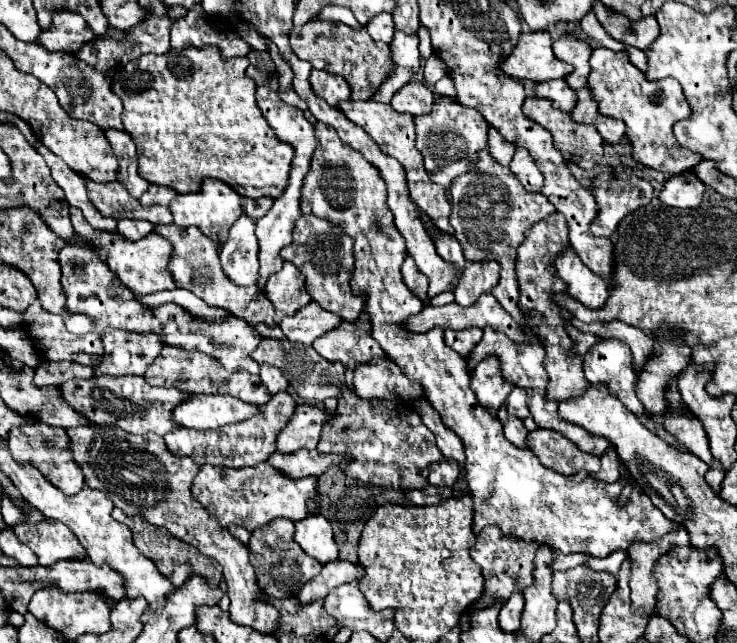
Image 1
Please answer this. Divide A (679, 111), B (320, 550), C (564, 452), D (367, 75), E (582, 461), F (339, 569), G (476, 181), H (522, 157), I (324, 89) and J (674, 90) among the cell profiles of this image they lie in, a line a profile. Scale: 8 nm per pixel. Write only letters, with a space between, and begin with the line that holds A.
A J
B
C E
D
F
G
H
I

